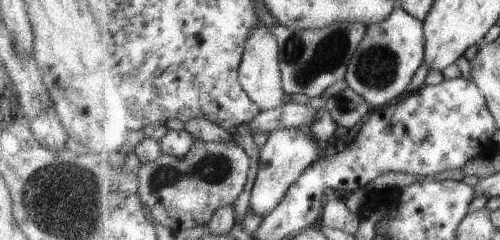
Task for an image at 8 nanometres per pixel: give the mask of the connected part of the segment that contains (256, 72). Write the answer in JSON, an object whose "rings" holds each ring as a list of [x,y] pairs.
{"rings":[[[259,24],[253,30],[253,36],[249,36],[247,50],[243,64],[240,68],[240,81],[244,84],[245,90],[249,92],[249,96],[261,106],[262,111],[275,110],[281,108],[281,104],[285,104],[289,94],[283,86],[283,72],[281,72],[281,45],[276,33],[271,32],[271,28],[267,24]]]}

